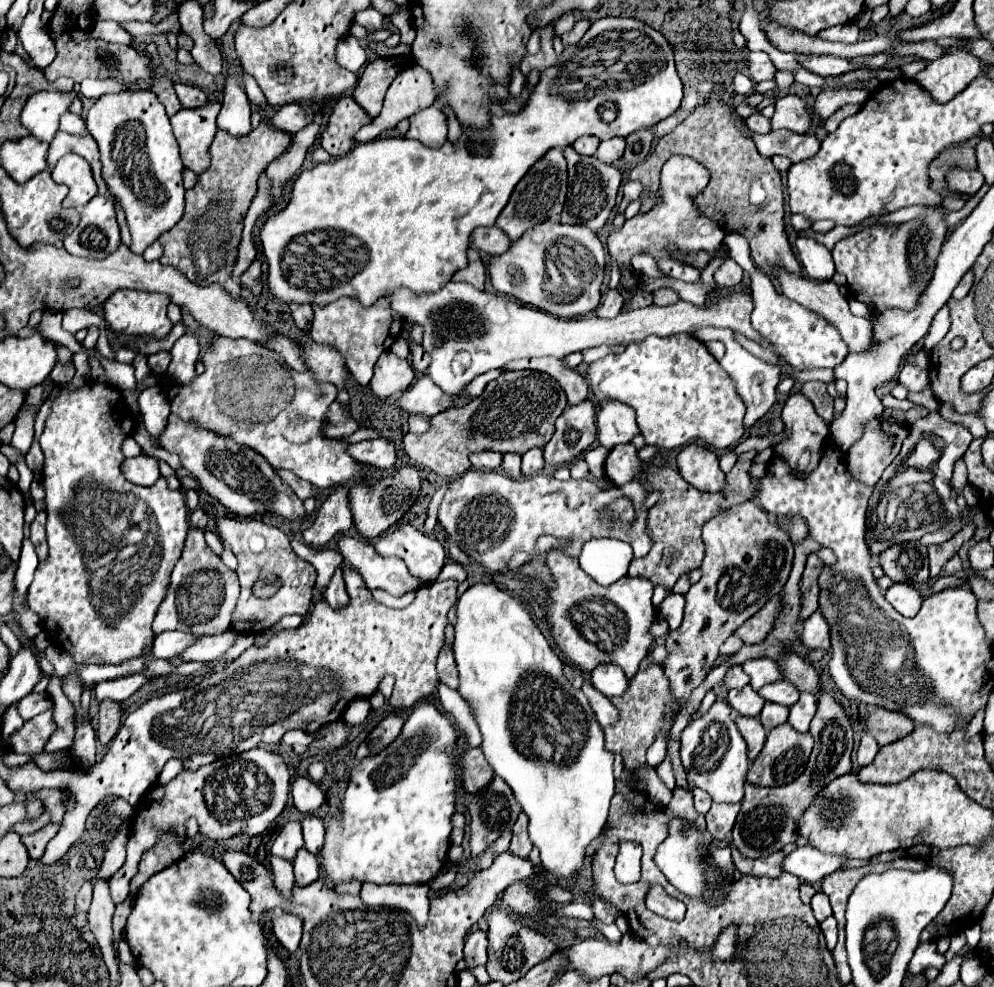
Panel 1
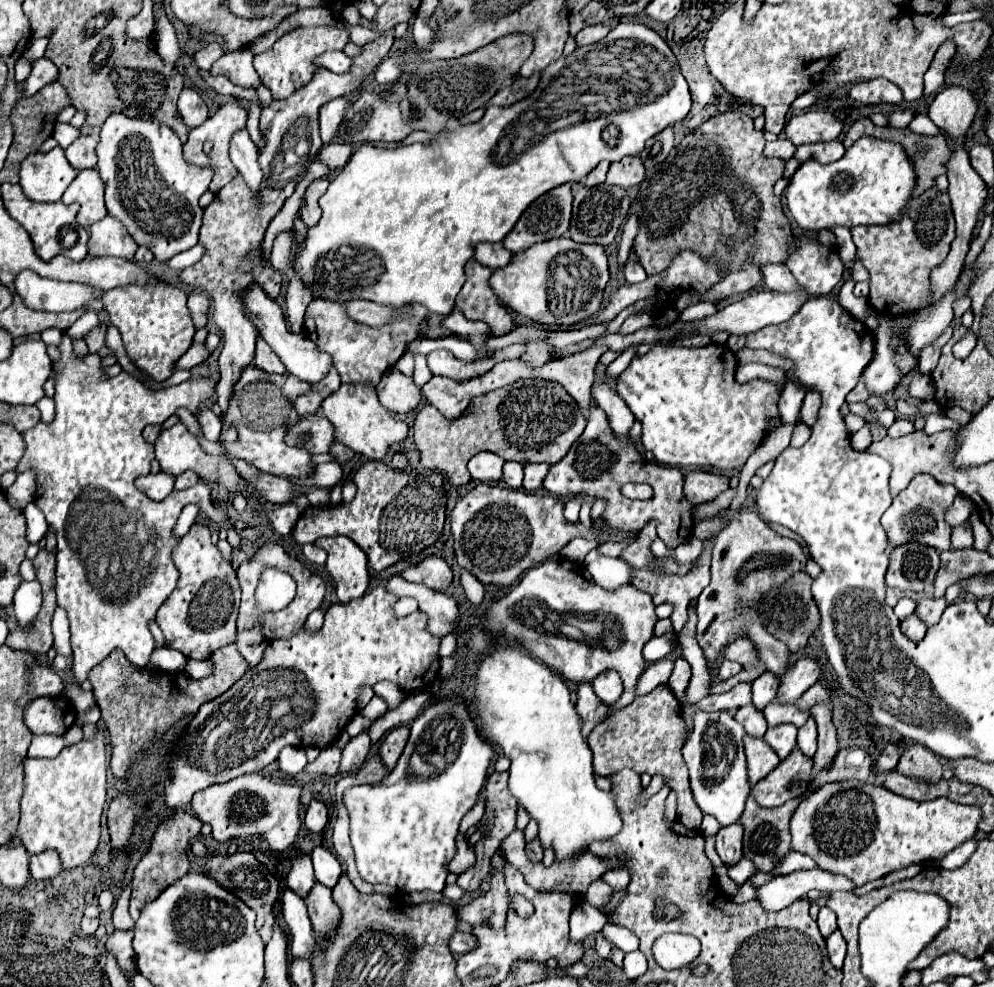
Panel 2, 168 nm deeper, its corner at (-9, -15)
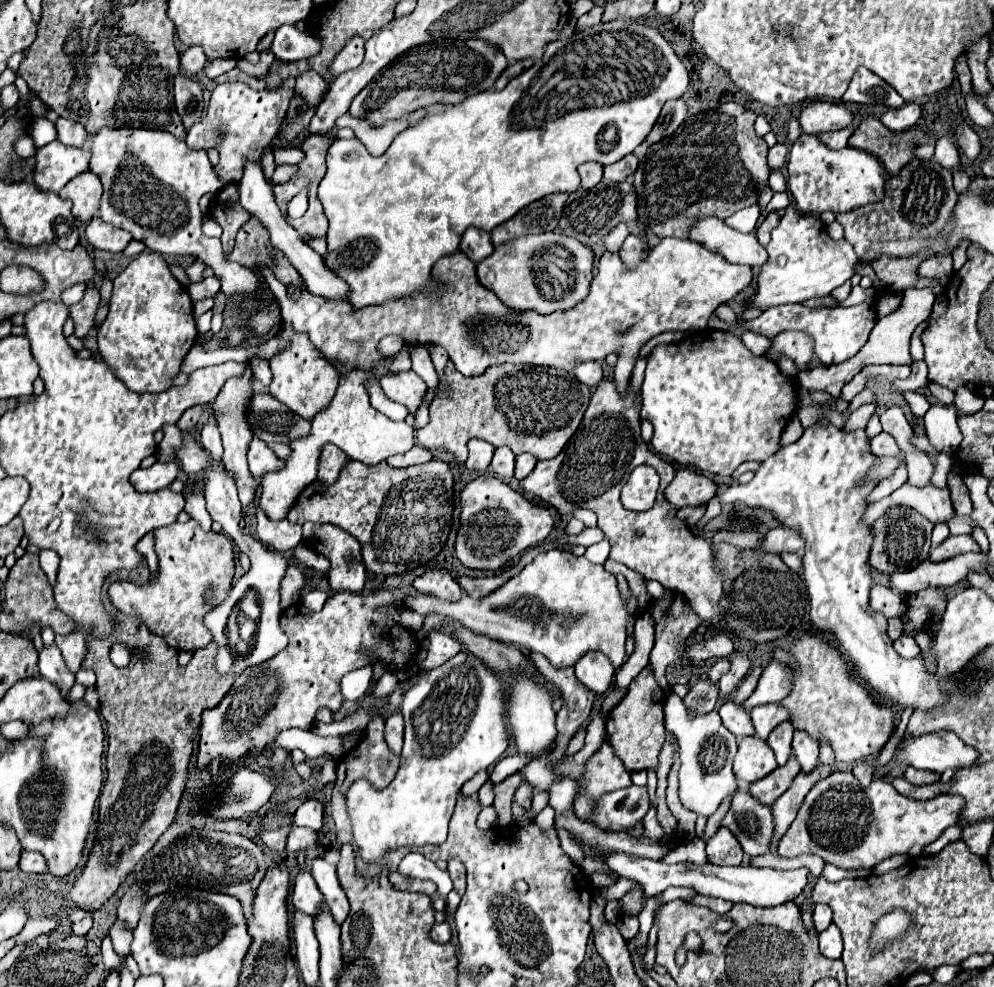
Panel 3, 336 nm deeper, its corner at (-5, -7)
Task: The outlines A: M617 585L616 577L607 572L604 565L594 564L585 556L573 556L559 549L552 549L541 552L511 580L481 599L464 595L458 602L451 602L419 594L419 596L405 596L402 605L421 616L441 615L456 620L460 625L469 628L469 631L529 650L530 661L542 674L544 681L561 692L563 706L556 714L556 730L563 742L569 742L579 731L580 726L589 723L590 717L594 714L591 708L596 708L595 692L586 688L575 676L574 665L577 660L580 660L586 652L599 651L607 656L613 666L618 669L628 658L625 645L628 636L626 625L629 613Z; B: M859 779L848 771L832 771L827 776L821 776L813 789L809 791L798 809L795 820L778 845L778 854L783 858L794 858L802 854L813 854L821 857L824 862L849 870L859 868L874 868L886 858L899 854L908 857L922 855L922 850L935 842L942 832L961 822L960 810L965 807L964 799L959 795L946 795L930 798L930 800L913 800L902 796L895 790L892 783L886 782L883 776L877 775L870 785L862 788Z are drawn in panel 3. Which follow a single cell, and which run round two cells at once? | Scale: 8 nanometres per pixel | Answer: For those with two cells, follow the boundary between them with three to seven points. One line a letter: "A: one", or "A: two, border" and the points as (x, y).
A: two, border (529, 653), (541, 654), (555, 667), (573, 666)
B: one

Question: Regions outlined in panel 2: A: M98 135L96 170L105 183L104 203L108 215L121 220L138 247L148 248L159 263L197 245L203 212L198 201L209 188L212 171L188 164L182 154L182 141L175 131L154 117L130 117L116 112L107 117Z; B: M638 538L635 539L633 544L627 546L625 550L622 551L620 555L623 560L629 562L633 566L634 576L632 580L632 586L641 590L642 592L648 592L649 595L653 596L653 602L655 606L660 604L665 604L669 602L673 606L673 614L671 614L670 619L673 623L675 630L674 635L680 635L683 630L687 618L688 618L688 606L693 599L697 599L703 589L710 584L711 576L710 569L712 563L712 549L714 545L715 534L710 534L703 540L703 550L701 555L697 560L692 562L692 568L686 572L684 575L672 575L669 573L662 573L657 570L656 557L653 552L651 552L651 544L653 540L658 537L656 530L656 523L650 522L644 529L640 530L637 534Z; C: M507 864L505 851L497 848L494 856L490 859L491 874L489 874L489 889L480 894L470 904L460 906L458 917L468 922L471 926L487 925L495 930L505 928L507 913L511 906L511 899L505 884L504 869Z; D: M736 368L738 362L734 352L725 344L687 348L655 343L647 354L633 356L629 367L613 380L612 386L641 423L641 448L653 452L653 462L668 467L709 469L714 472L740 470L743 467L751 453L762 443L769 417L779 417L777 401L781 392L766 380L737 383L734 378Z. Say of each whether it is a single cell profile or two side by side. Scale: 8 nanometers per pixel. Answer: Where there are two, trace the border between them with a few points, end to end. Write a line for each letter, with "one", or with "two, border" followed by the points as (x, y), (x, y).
A: one
B: one
C: one
D: one

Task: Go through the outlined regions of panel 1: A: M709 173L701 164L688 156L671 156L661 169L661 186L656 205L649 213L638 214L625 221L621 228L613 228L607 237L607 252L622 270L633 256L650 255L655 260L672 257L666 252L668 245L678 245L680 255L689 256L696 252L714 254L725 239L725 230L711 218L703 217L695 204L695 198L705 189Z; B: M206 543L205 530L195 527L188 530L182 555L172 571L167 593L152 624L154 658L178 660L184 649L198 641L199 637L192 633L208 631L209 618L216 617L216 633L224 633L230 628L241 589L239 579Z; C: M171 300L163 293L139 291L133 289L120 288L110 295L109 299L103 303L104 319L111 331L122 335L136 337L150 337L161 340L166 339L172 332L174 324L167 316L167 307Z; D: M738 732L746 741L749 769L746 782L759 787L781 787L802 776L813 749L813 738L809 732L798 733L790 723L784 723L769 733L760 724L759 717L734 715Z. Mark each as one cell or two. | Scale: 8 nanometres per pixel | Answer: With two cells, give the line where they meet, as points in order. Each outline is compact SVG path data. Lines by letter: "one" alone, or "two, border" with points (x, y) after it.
A: one
B: two, border (155, 634), (166, 630), (182, 630), (191, 634)
C: one
D: two, border (768, 733), (761, 749), (750, 763)

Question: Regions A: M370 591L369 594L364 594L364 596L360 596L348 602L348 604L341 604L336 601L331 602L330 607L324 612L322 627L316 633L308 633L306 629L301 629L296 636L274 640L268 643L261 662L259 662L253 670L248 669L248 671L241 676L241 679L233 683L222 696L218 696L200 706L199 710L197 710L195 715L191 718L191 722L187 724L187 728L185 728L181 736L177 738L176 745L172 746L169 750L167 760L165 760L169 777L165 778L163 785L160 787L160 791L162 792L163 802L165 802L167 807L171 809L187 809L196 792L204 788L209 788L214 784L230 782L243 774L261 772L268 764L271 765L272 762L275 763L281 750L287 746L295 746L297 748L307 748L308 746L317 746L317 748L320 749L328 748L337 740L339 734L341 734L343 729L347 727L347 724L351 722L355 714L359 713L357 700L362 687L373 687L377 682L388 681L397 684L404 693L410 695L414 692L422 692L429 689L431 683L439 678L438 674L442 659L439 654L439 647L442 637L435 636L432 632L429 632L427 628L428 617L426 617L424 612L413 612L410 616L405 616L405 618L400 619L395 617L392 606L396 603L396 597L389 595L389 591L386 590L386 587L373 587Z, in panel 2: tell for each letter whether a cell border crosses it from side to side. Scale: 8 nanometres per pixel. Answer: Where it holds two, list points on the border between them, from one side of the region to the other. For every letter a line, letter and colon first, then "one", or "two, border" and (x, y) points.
A: one

